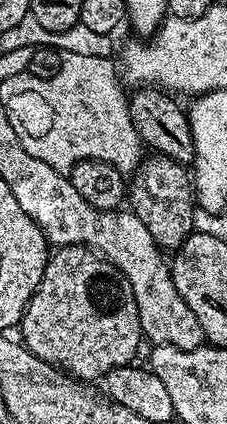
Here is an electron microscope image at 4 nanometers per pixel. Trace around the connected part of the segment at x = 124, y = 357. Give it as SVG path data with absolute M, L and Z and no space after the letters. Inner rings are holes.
M64 245L48 256L41 283L23 313L22 329L21 341L29 352L46 361L48 366L60 365L65 372L72 373L67 375L80 377L79 381L83 383L98 382L111 369L132 364L136 360L134 357L139 349L139 341L144 340L137 315L137 303L119 270L102 255L83 245Z

